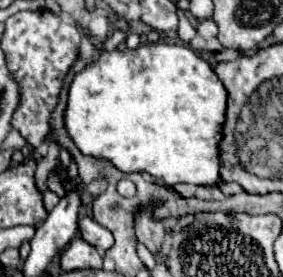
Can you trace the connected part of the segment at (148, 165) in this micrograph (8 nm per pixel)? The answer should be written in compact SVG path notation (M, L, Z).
M156 42L156 44L142 44L134 50L126 48L126 50L112 50L112 52L102 52L92 64L88 64L82 72L78 72L70 84L68 90L68 104L64 110L64 128L68 132L68 136L72 138L72 142L76 144L76 148L84 154L84 156L94 156L98 160L108 160L112 162L120 172L130 174L130 172L148 172L154 178L160 178L168 184L198 184L198 186L212 186L212 184L222 184L220 176L218 176L218 142L222 138L222 124L226 120L224 112L226 112L226 98L228 92L224 88L224 84L216 78L214 70L210 68L210 64L206 60L202 60L192 48L182 46L182 44L166 44L166 42Z

